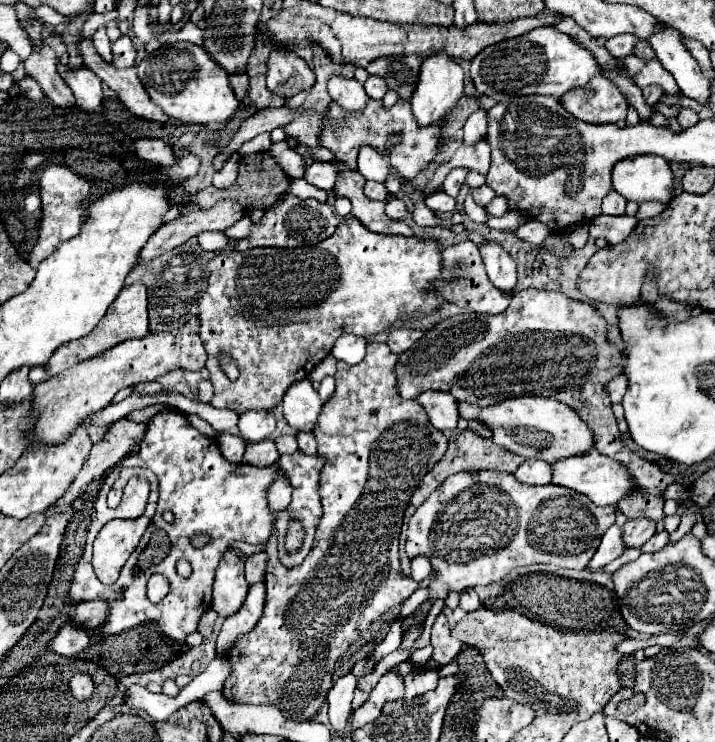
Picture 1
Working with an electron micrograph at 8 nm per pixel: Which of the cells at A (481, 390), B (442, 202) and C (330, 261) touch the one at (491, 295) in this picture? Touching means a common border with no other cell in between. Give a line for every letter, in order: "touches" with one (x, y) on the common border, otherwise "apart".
A: touches (488, 312)
B: apart
C: touches (439, 277)

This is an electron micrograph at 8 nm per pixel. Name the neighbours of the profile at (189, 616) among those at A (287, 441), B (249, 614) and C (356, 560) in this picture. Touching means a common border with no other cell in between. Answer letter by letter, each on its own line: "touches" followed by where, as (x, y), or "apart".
A: touches (289, 453)
B: apart
C: touches (319, 519)

